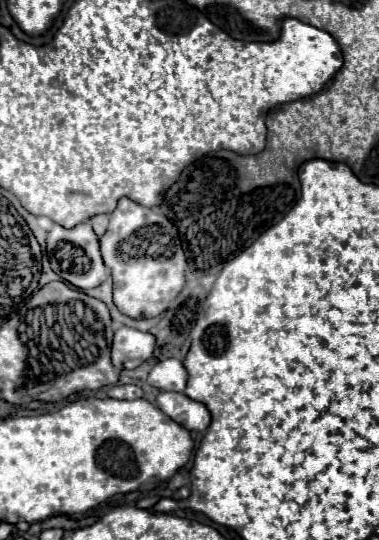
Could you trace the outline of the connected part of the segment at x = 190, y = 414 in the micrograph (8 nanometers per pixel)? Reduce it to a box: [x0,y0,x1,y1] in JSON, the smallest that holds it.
[157,391,211,431]

